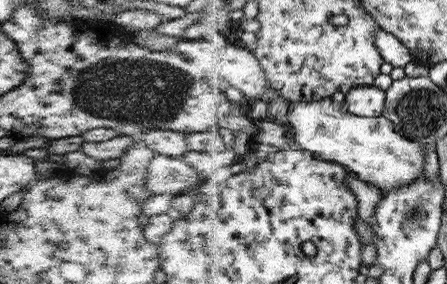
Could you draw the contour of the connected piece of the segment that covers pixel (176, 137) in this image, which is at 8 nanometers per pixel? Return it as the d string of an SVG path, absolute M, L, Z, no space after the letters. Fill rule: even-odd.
M151 129L143 132L142 140L156 153L171 157L185 156L190 150L184 132Z

